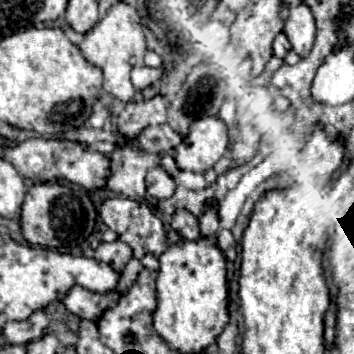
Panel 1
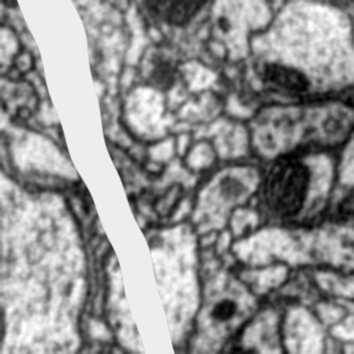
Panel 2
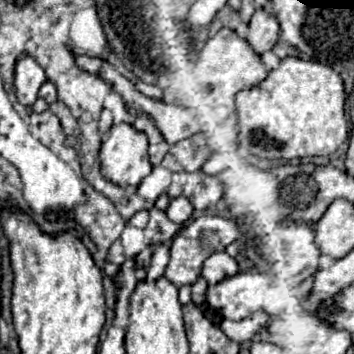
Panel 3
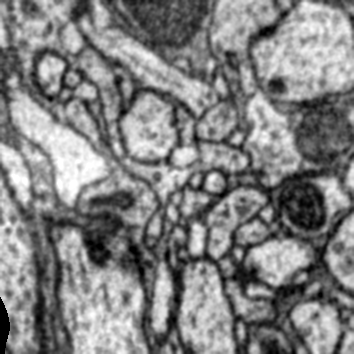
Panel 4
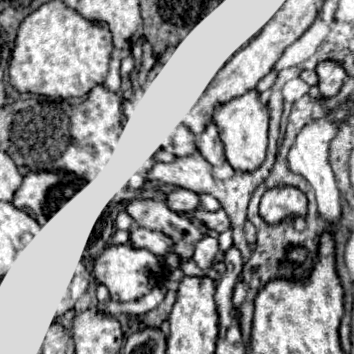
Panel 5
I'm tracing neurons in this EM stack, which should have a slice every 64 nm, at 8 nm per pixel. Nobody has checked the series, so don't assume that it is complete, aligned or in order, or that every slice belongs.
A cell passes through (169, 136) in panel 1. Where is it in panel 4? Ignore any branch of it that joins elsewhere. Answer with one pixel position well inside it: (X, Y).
(217, 125)

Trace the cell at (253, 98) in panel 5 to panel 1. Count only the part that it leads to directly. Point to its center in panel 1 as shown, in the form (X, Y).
(208, 140)

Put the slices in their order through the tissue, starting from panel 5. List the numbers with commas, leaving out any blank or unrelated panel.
5, 4, 3, 2, 1

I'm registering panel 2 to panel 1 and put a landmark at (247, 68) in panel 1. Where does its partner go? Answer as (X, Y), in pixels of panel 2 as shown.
(96, 55)

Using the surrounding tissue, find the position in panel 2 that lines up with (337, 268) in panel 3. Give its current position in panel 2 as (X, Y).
(346, 205)

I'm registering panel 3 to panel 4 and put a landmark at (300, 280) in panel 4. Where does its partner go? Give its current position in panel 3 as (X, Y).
(258, 317)

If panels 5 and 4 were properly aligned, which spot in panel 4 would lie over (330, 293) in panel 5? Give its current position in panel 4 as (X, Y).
(72, 298)

